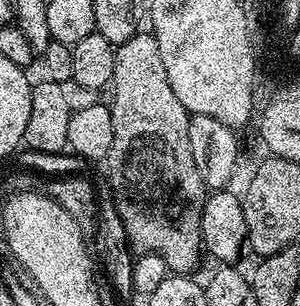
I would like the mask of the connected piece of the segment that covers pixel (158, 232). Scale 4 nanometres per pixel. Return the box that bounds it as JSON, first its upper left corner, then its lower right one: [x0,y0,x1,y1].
[106,31,206,274]

